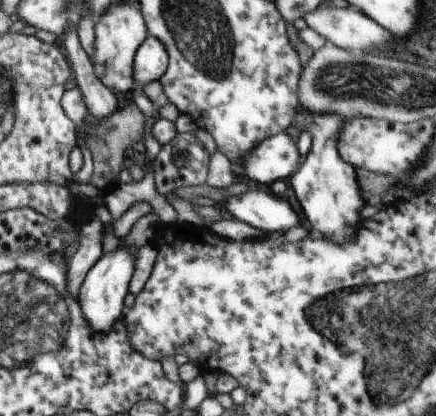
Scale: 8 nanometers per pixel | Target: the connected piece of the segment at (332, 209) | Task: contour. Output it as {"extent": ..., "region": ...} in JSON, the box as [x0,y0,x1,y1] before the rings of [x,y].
{"extent":[290,113,366,245],"region":[[[335,113],[314,118],[309,130],[313,140],[310,152],[290,180],[312,230],[339,245],[355,236],[362,220],[360,210],[366,205],[366,195],[358,185],[355,168],[342,160],[337,149],[337,138],[345,122]]]}

